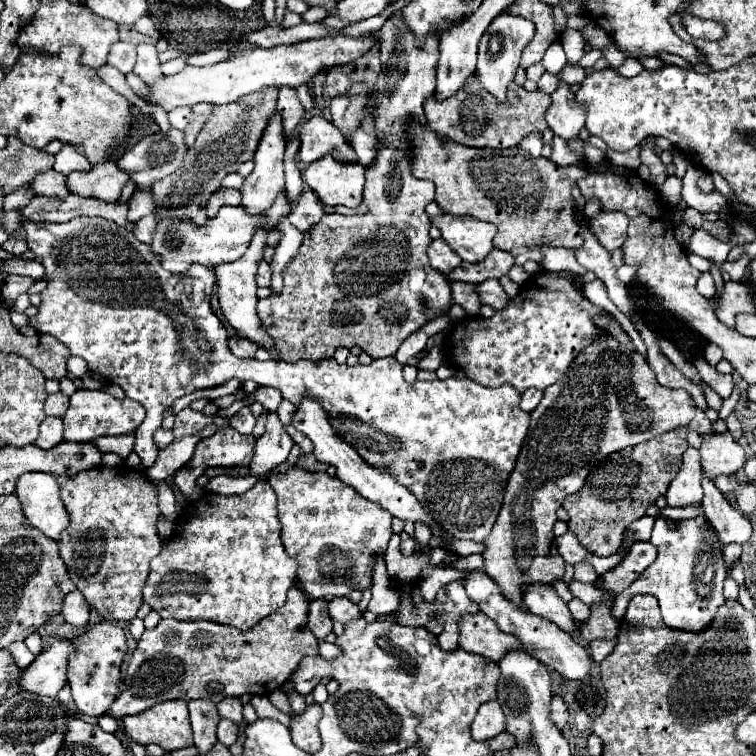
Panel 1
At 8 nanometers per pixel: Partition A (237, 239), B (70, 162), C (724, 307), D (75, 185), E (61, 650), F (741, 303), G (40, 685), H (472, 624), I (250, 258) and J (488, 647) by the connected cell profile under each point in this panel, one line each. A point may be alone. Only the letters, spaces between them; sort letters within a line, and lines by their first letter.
A
B
C F
D
E G
H J
I

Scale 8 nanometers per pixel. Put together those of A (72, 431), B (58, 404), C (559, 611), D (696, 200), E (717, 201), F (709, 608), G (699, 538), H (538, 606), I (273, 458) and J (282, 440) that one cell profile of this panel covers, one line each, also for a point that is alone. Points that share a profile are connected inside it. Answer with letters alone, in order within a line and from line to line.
A
B
C H
D E
F G
I J

